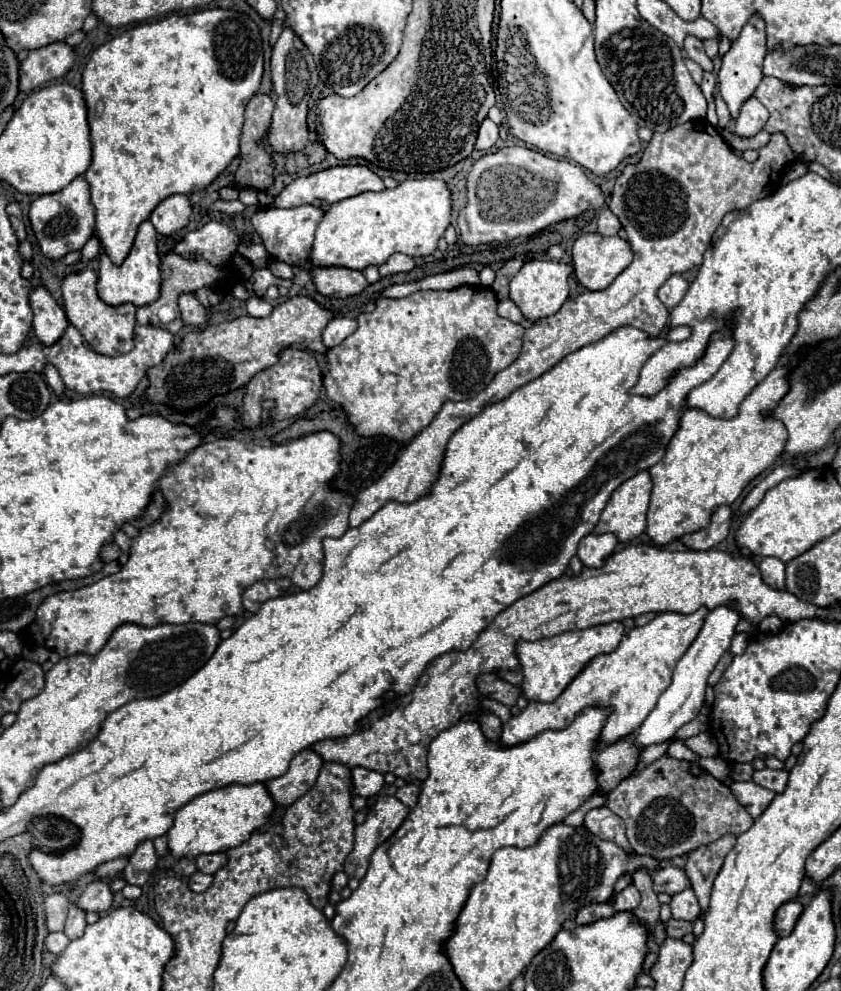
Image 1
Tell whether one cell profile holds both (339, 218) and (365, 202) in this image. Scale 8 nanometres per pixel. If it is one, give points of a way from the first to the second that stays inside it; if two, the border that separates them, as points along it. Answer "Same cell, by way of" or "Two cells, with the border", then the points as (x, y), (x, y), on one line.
Same cell, by way of (352, 210)

